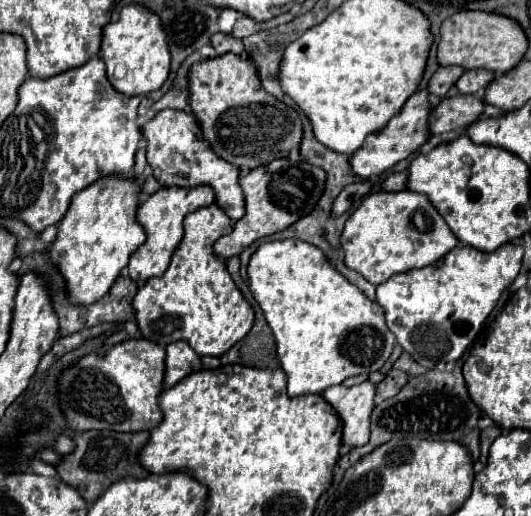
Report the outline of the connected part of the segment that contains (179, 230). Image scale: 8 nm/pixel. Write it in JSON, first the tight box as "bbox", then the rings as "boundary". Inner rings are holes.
{"bbox":[128,185,214,283],"boundary":[[[198,185],[198,187],[166,187],[166,189],[156,191],[146,203],[142,203],[138,207],[138,221],[146,229],[148,239],[130,257],[128,275],[134,281],[138,281],[138,283],[148,281],[150,277],[164,275],[168,265],[170,265],[170,259],[172,259],[172,255],[174,255],[174,251],[178,247],[178,243],[184,237],[184,227],[182,227],[184,217],[188,213],[192,213],[192,211],[196,211],[200,207],[212,205],[212,203],[214,203],[214,191],[208,185]]]}

